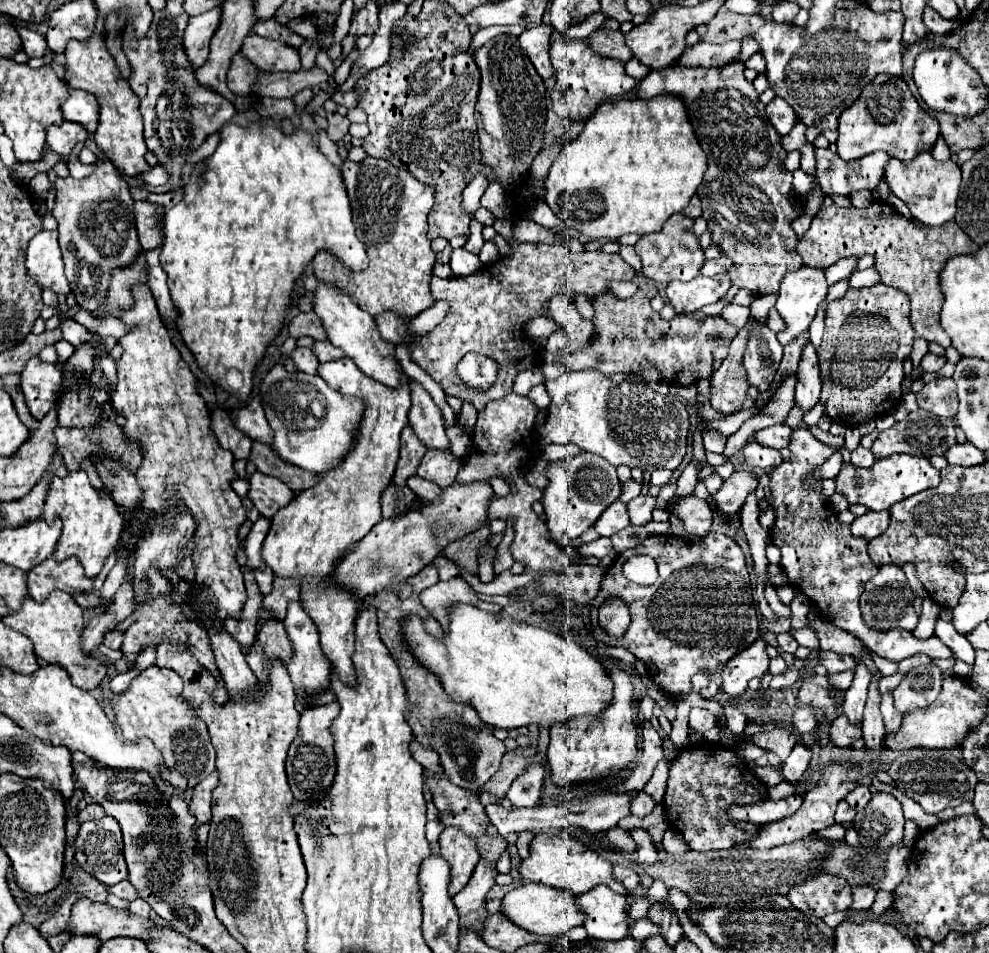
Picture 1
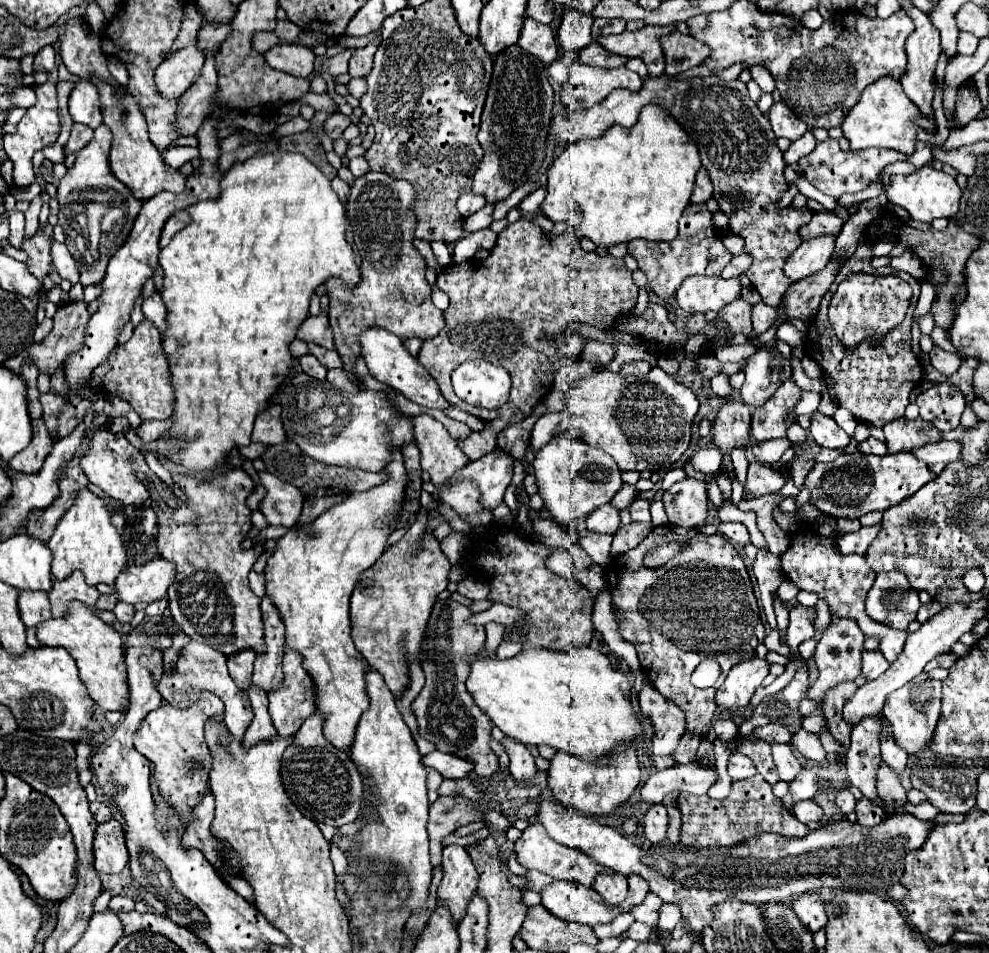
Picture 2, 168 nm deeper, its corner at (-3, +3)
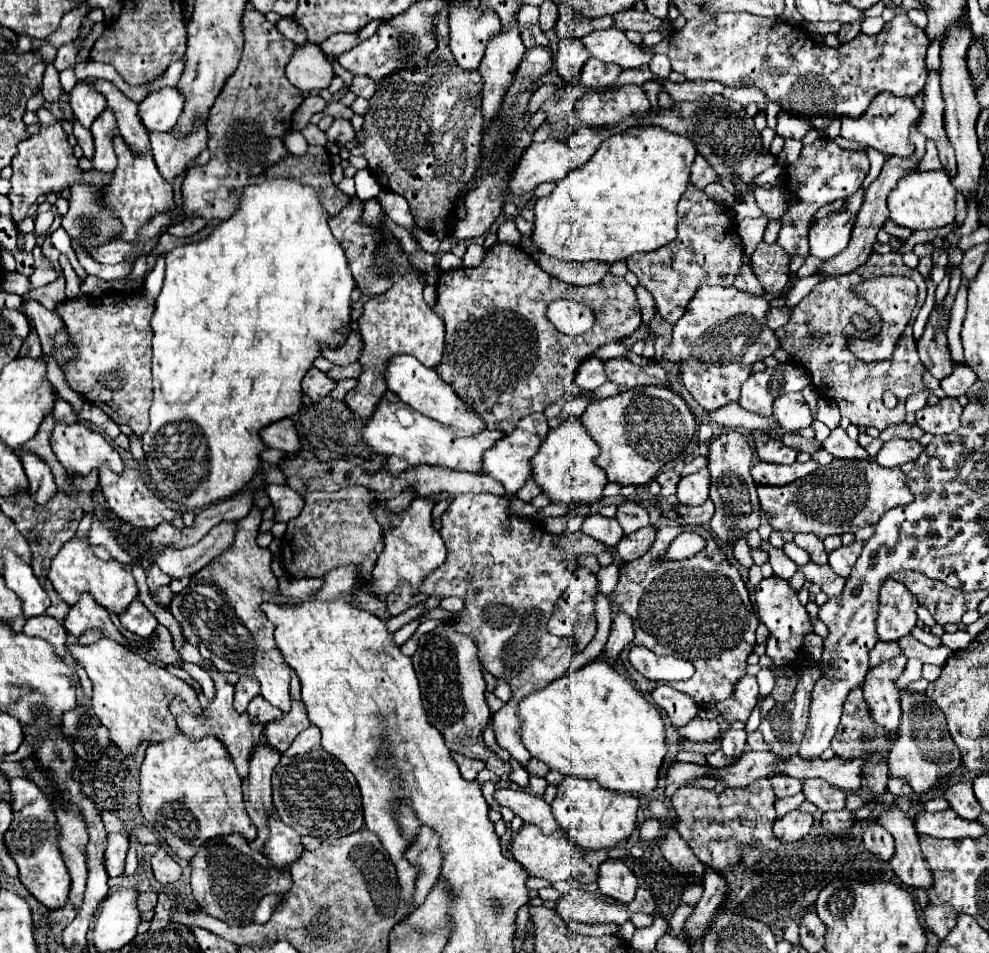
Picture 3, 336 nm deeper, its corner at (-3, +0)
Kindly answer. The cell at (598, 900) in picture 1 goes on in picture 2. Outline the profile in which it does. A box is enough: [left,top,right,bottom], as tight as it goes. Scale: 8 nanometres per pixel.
[593,873,627,905]

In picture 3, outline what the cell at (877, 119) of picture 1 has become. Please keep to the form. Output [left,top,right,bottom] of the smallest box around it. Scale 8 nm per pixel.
[841,92,921,156]

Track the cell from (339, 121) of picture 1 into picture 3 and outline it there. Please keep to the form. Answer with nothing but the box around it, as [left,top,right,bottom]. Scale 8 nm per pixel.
[325,120,355,148]

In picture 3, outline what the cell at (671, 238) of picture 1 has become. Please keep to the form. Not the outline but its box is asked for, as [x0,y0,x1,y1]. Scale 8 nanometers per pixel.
[627,186,743,324]

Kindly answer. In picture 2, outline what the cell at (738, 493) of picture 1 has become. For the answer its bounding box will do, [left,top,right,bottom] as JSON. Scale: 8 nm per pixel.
[747,461,791,497]

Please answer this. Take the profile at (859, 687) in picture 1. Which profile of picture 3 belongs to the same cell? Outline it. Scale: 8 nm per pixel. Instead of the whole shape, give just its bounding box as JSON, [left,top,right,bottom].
[869,642,901,670]

